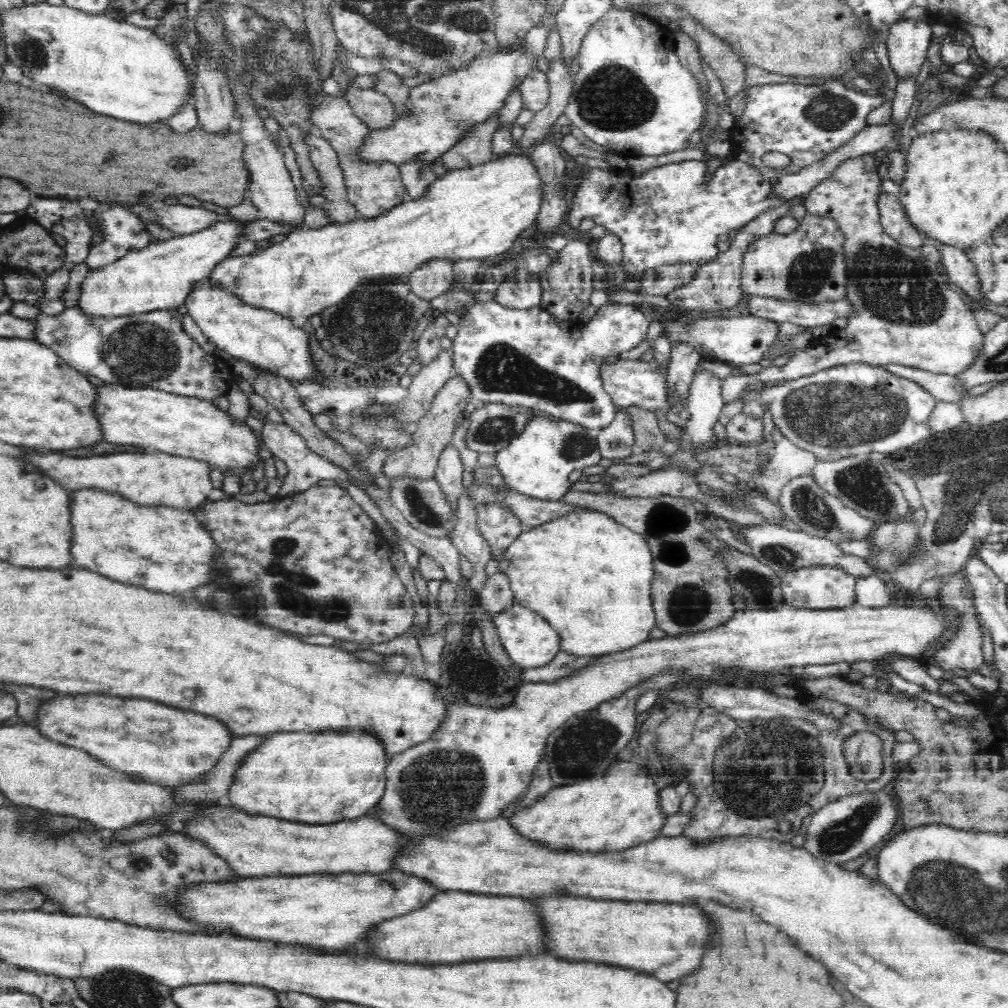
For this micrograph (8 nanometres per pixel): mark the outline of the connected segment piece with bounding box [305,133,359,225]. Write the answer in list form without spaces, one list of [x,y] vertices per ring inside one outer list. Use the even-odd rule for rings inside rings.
[[[307,133],[305,139],[310,148],[310,159],[322,181],[322,193],[326,202],[321,207],[334,225],[356,221],[357,209],[347,197],[343,171],[339,166],[334,148],[323,137]]]

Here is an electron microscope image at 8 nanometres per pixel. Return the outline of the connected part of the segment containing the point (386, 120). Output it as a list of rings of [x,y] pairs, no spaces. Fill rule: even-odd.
[[[351,79],[342,98],[353,108],[354,114],[371,129],[387,128],[388,125],[394,124],[396,112],[390,99],[383,93],[373,88],[354,87]]]

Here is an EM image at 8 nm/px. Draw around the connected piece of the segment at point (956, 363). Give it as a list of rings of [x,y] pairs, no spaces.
[[[872,153],[860,156],[860,158],[850,158],[848,162],[840,164],[836,172],[830,174],[826,180],[822,180],[822,183],[818,184],[818,186],[816,186],[816,188],[814,188],[814,190],[812,190],[810,194],[806,196],[804,204],[807,214],[834,218],[834,221],[838,222],[838,229],[842,228],[841,233],[845,236],[845,261],[847,262],[847,268],[850,268],[850,296],[845,296],[845,298],[851,302],[851,305],[853,306],[853,313],[850,313],[849,317],[847,318],[848,323],[846,324],[846,328],[844,328],[841,333],[838,334],[838,336],[832,336],[832,338],[838,338],[838,340],[840,340],[838,348],[832,348],[832,346],[828,346],[828,344],[818,344],[818,346],[812,346],[812,350],[799,349],[793,351],[793,355],[788,359],[784,366],[774,366],[770,363],[764,363],[764,368],[759,373],[752,375],[743,373],[729,375],[727,378],[724,378],[722,385],[722,399],[724,399],[724,404],[736,401],[744,388],[751,383],[765,383],[770,382],[770,380],[772,380],[772,382],[776,382],[776,380],[787,381],[801,379],[802,377],[813,375],[819,370],[826,370],[845,364],[866,363],[881,367],[883,367],[885,364],[901,364],[907,367],[914,367],[917,369],[922,369],[923,371],[933,372],[934,374],[958,375],[962,371],[966,370],[978,358],[982,350],[985,334],[978,329],[978,323],[976,322],[973,313],[974,309],[967,303],[964,295],[962,295],[961,292],[958,289],[955,289],[953,286],[948,286],[948,282],[944,282],[942,274],[938,272],[939,266],[936,266],[935,262],[927,260],[926,257],[922,255],[920,249],[902,248],[902,246],[898,244],[898,241],[886,234],[886,231],[883,229],[880,221],[881,214],[878,213],[878,200],[881,199],[881,185],[883,184],[883,180],[881,180],[880,176],[878,176],[879,166],[876,163],[876,158],[876,154]]]

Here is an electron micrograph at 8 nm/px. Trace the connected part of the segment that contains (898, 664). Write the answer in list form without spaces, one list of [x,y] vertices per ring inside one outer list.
[[[902,656],[902,658],[886,657],[882,660],[888,663],[886,670],[896,672],[896,674],[899,674],[906,681],[923,687],[931,694],[940,694],[938,680],[932,678],[928,674],[928,670],[922,668],[920,662],[910,660],[906,656]]]

